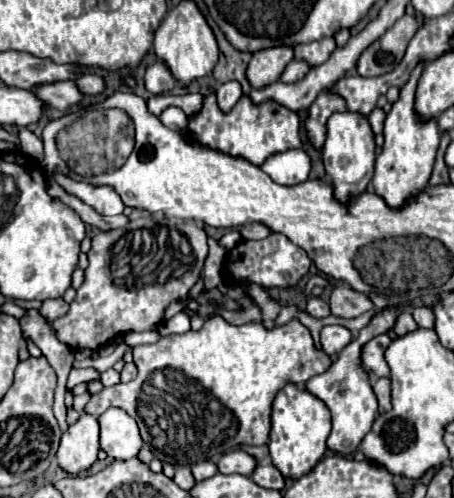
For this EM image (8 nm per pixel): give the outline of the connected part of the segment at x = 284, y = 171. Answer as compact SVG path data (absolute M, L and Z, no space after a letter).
M288 150L274 154L260 164L260 168L282 186L296 186L308 180L310 174L310 158L304 150Z

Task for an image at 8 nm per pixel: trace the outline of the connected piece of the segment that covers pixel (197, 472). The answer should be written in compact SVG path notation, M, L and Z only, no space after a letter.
M198 462L194 468L192 468L192 476L194 476L194 480L196 482L202 482L202 480L206 480L206 478L212 478L214 474L218 472L218 468L216 468L216 464L214 462Z

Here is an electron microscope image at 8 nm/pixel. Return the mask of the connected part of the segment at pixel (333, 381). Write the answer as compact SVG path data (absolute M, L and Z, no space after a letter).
M386 306L380 312L376 312L370 322L358 332L358 336L338 354L338 358L332 362L332 366L310 378L306 382L306 388L320 398L332 412L332 432L328 436L328 448L340 454L352 454L358 444L362 442L362 438L366 436L366 432L370 430L370 424L376 418L376 396L372 392L372 384L370 384L370 376L366 372L366 368L362 366L362 348L368 340L372 340L378 334L386 334L390 328L394 328L394 322L398 318L398 308L396 306Z

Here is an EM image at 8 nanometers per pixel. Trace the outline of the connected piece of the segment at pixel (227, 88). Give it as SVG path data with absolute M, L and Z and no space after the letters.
M226 82L222 84L218 90L216 90L216 102L218 102L218 108L228 114L236 102L242 98L242 90L240 90L240 84L238 82Z

